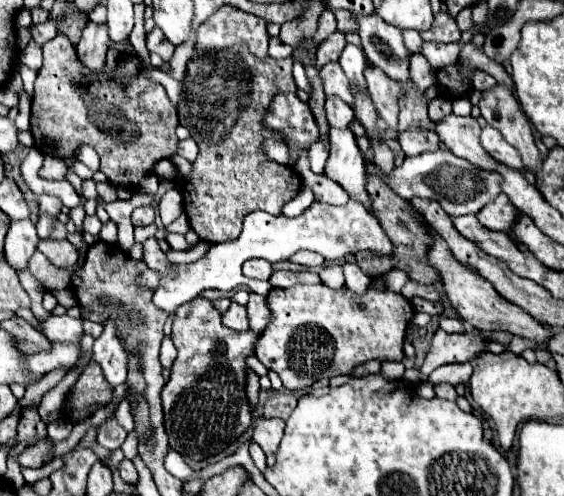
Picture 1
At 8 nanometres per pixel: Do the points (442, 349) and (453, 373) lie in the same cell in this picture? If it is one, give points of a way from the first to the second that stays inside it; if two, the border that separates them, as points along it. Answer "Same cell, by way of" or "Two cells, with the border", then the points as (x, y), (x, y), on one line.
Two cells, with the border (427, 378), (436, 369), (438, 369), (438, 367), (441, 367), (442, 365), (447, 365), (450, 363), (470, 362)

